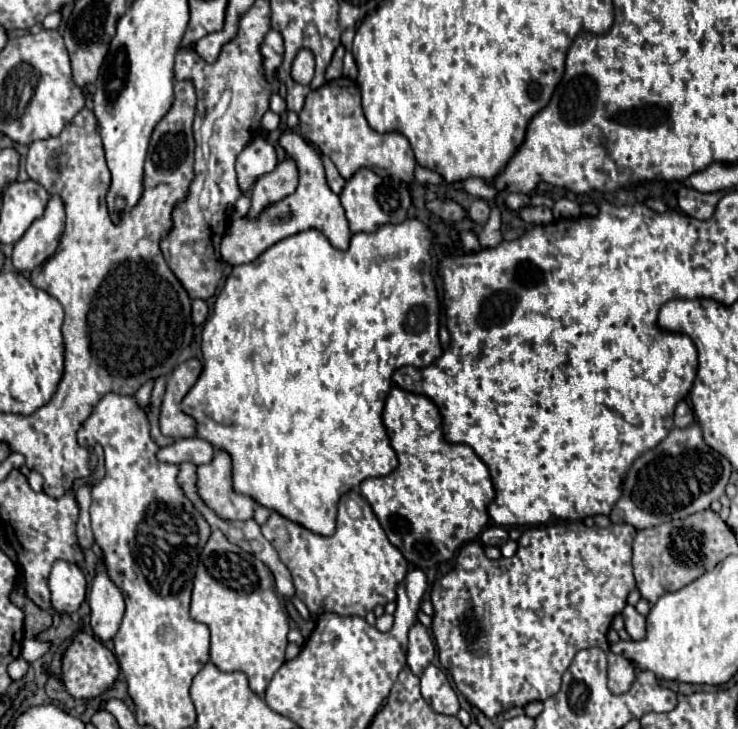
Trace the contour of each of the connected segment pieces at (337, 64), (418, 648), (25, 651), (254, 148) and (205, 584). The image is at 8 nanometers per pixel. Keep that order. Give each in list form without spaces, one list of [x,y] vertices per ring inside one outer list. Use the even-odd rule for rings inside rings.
[[[340,45],[336,51],[334,51],[334,57],[332,57],[332,63],[330,67],[326,69],[326,79],[338,79],[342,75],[342,57],[344,57],[344,47]]]
[[[416,621],[408,631],[408,667],[414,671],[414,675],[422,675],[422,671],[432,663],[434,653],[436,649],[432,635],[420,621]]]
[[[26,639],[24,645],[22,645],[22,657],[30,663],[30,661],[36,661],[40,659],[46,651],[50,649],[50,643],[48,641],[38,641],[38,639]]]
[[[254,137],[236,159],[238,185],[242,187],[242,193],[248,195],[262,175],[274,171],[276,163],[274,147],[264,137]]]
[[[218,529],[212,531],[208,543],[204,545],[194,577],[194,589],[192,589],[192,605],[190,605],[190,617],[206,623],[212,639],[210,639],[210,661],[220,669],[220,671],[244,671],[250,689],[258,695],[264,693],[268,687],[270,679],[274,673],[280,669],[284,663],[284,649],[288,645],[288,616],[283,604],[274,589],[274,577],[270,569],[256,559],[252,553],[242,551],[238,545],[230,543],[226,535]]]

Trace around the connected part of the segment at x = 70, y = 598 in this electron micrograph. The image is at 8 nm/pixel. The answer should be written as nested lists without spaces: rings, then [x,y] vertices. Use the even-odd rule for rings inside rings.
[[[68,561],[54,563],[50,573],[50,593],[56,613],[78,611],[86,595],[86,579],[82,569]]]

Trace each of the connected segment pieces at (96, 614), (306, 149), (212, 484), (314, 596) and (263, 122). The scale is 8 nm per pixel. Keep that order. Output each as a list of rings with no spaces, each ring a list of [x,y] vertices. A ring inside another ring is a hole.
[[[94,543],[92,550],[98,555],[100,563],[98,563],[98,573],[94,577],[92,591],[88,597],[90,627],[100,641],[110,641],[116,635],[122,615],[124,615],[124,597],[122,597],[120,589],[110,581],[106,569],[102,565],[100,547]]]
[[[282,131],[278,137],[278,145],[286,151],[286,157],[294,159],[298,165],[298,189],[290,197],[282,199],[280,203],[264,209],[264,213],[260,217],[256,217],[256,219],[242,217],[228,225],[226,235],[222,239],[222,247],[220,247],[222,261],[228,265],[250,263],[260,253],[264,253],[268,247],[272,247],[274,243],[278,243],[290,235],[296,235],[300,231],[306,231],[306,229],[318,229],[328,237],[328,241],[334,247],[348,249],[348,243],[350,243],[348,221],[346,221],[344,209],[340,205],[340,197],[334,195],[326,183],[324,167],[322,167],[318,151],[294,131]]]
[[[218,449],[216,457],[198,467],[198,495],[222,519],[252,519],[256,501],[248,495],[236,493],[232,487],[232,459]]]
[[[358,491],[341,497],[336,533],[330,537],[316,535],[276,511],[262,525],[262,535],[278,551],[292,575],[296,597],[314,617],[326,611],[364,617],[374,607],[396,601],[396,587],[408,571],[404,555],[388,541],[378,517]]]
[[[266,111],[260,119],[260,131],[274,131],[278,129],[278,123],[280,123],[280,117],[272,111]]]

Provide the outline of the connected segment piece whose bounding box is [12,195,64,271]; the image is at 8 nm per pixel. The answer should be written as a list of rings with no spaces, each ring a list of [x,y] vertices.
[[[50,195],[44,215],[36,219],[14,245],[12,263],[18,271],[32,271],[42,265],[58,247],[64,231],[64,205],[58,195]]]

